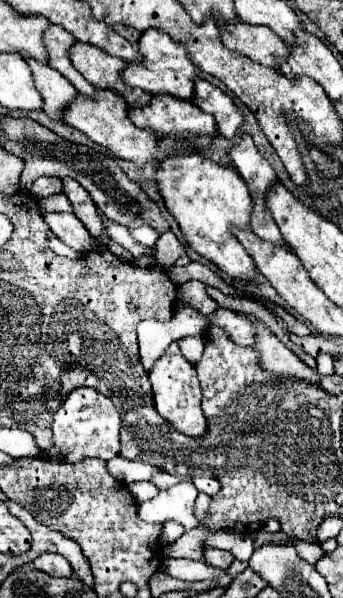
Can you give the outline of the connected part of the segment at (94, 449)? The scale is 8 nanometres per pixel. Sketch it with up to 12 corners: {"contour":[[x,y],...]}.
{"contour":[[75,388],[55,412],[61,462],[119,454],[121,416],[105,394]]}

